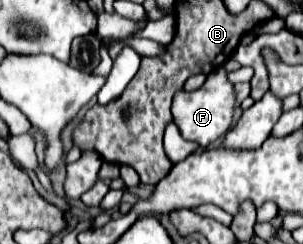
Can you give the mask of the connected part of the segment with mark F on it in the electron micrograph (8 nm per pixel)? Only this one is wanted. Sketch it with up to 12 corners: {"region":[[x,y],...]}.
{"region":[[217,68],[171,113],[185,140],[209,146],[231,128],[233,84]]}

